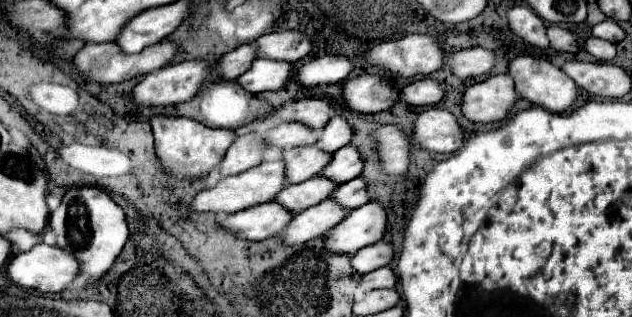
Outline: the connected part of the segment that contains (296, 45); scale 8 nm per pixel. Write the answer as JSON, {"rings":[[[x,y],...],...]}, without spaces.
{"rings":[[[284,30],[284,32],[272,32],[264,34],[256,40],[258,54],[272,58],[272,60],[290,60],[296,62],[300,58],[306,58],[314,46],[308,34],[302,34],[298,30]]]}

